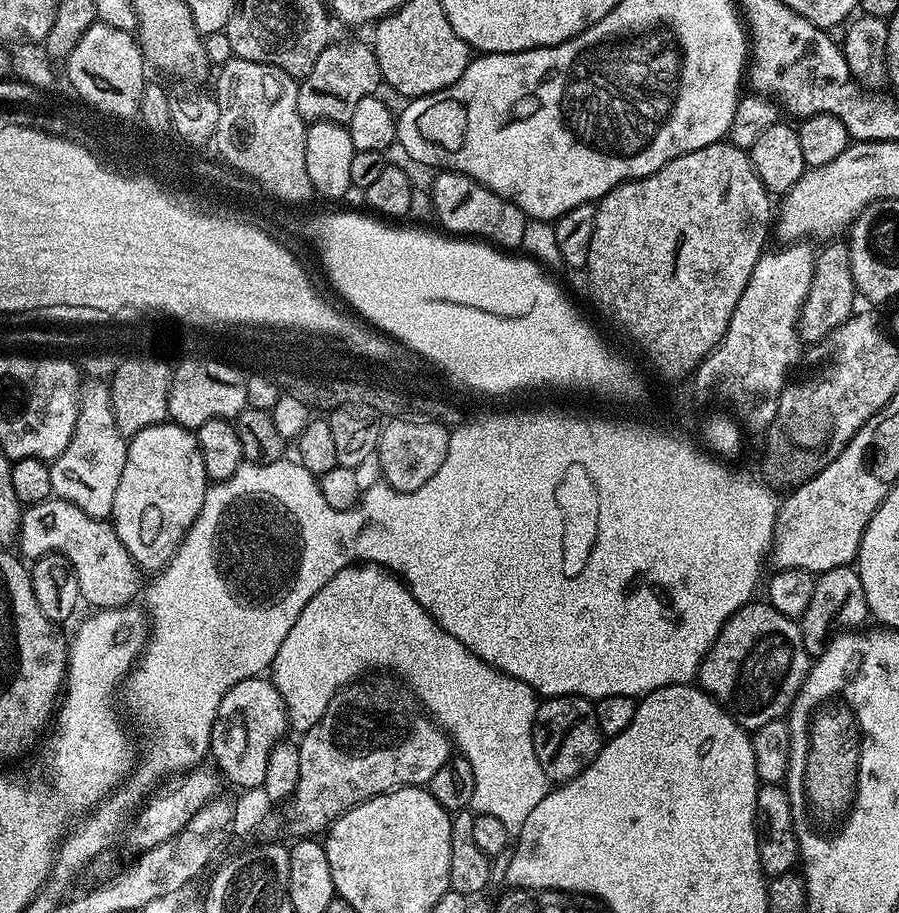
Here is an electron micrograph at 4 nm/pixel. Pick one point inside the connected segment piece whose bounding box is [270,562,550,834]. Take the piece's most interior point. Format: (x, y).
(365, 618)

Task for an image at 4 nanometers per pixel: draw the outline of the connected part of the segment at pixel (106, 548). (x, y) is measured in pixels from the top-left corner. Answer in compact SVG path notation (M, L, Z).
M53 498L25 507L20 517L19 544L19 555L24 558L39 558L48 553L62 554L76 575L79 599L84 604L93 604L93 609L122 608L131 605L139 592L141 595L142 569L118 538L115 527L108 520L90 518L90 514L78 510L78 506L70 502Z

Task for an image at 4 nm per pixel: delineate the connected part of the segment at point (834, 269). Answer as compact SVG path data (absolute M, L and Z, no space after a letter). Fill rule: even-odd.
M828 242L823 245L821 252L815 253L814 274L810 282L810 290L806 294L806 302L802 302L800 317L796 330L805 345L816 344L823 336L828 336L840 329L846 321L852 319L858 293L852 277L853 249L850 250L840 242Z

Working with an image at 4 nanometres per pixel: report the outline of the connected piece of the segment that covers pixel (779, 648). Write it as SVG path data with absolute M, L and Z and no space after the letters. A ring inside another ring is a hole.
M749 602L742 605L722 626L718 638L700 662L698 673L699 687L703 688L713 700L716 700L737 720L745 730L755 730L766 726L766 722L787 717L794 698L808 677L810 657L800 625L793 617L774 610L767 602Z

